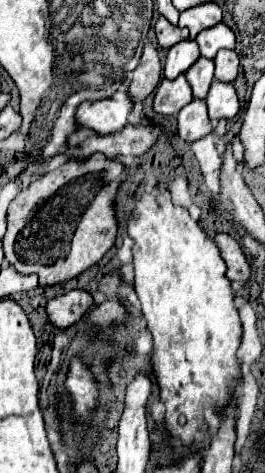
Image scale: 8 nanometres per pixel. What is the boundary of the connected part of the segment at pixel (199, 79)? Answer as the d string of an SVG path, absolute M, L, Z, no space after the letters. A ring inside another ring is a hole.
M200 56L198 62L184 74L188 84L190 84L190 88L192 88L192 96L196 100L204 100L206 98L208 88L210 88L212 80L214 80L214 76L212 76L212 62L214 60L204 60Z

